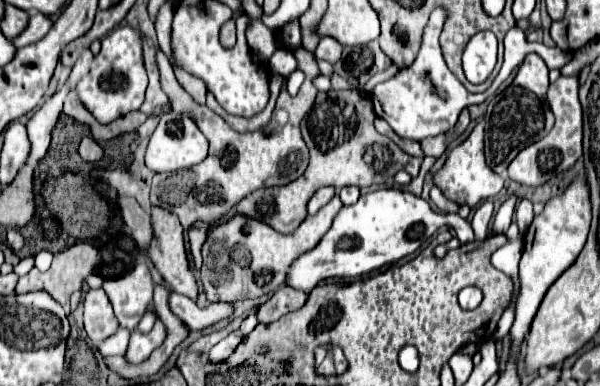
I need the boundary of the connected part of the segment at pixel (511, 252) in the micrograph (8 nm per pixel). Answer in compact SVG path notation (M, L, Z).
M512 222L506 236L510 242L492 254L492 266L514 278L514 300L516 300L516 294L518 294L518 262L522 256L522 242L520 242L520 231L516 222Z

